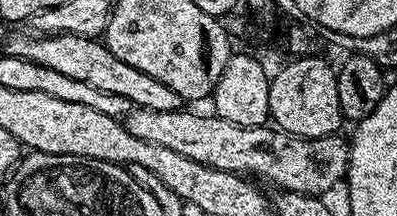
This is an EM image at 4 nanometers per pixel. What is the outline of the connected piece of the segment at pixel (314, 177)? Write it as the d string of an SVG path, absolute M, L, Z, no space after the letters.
M134 108L126 113L124 123L128 134L144 138L144 142L168 146L168 150L176 150L176 154L192 158L192 162L218 168L221 172L259 176L254 178L267 180L268 183L275 184L275 189L283 192L299 192L305 196L322 198L327 195L325 192L332 191L346 179L350 165L350 146L345 139L341 140L341 135L303 140L300 136L288 136L274 126L236 126L213 114L201 116L198 112L186 111Z

